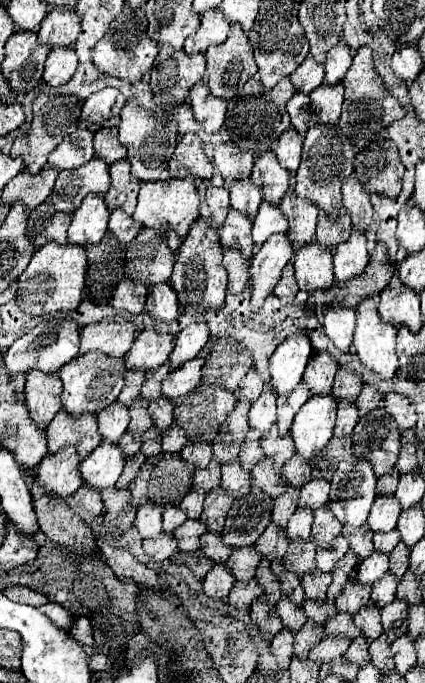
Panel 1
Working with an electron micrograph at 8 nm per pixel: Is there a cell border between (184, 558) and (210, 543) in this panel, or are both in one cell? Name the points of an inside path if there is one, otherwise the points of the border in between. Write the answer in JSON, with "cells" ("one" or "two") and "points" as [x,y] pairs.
{"cells":"two","points":[[200,549],[201,552],[203,552],[203,556],[205,556],[207,560],[211,560],[211,562],[213,562],[214,565]]}

